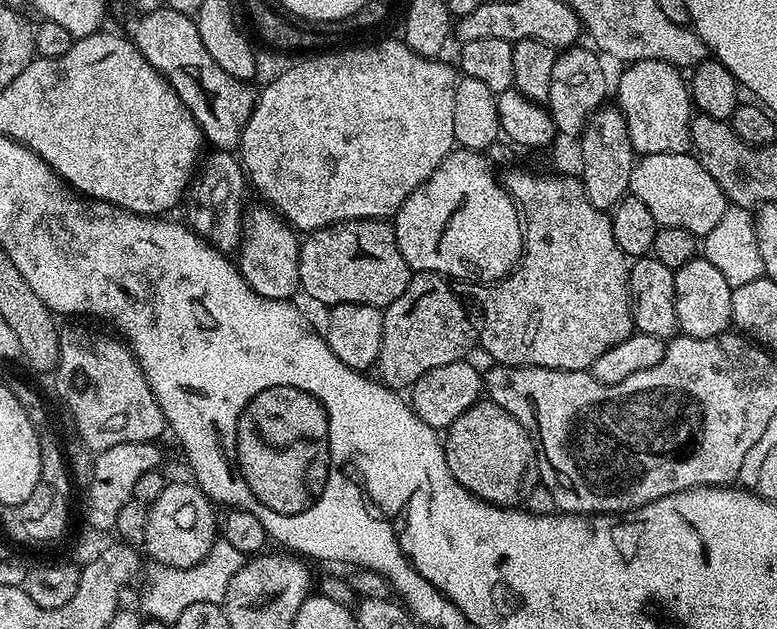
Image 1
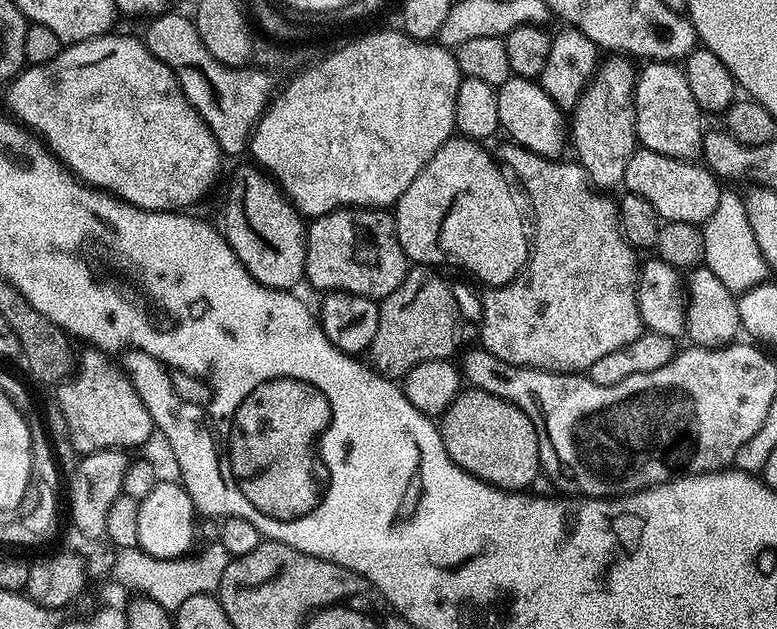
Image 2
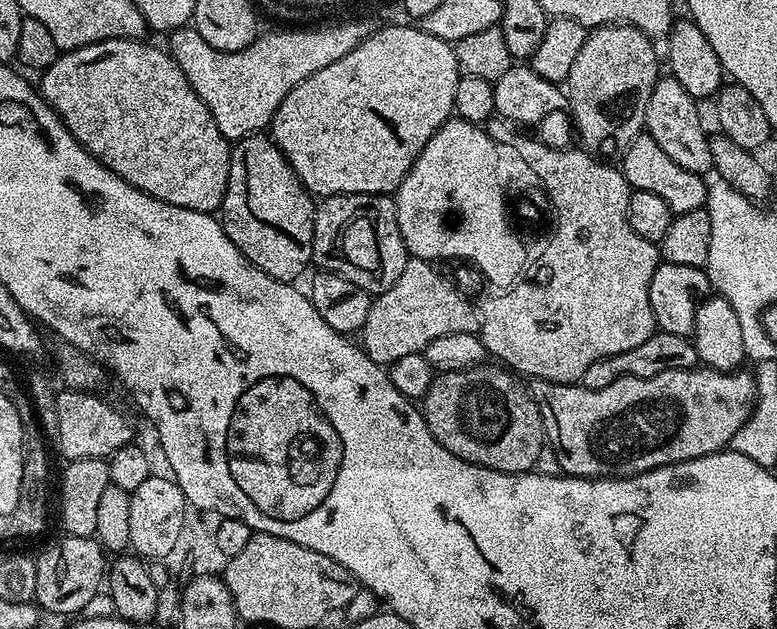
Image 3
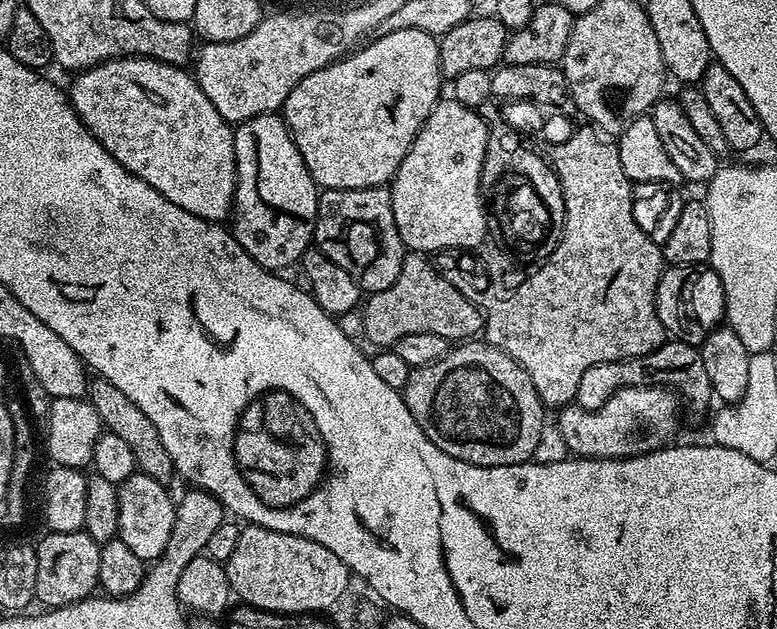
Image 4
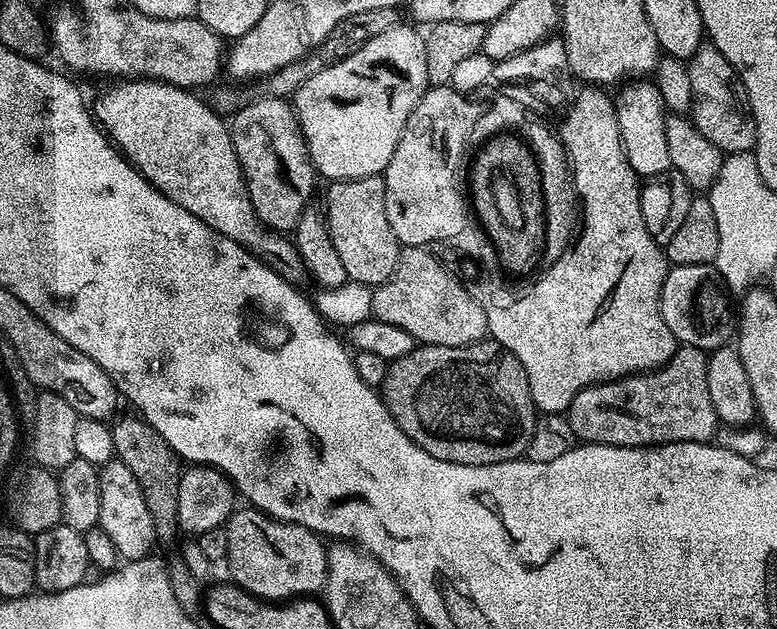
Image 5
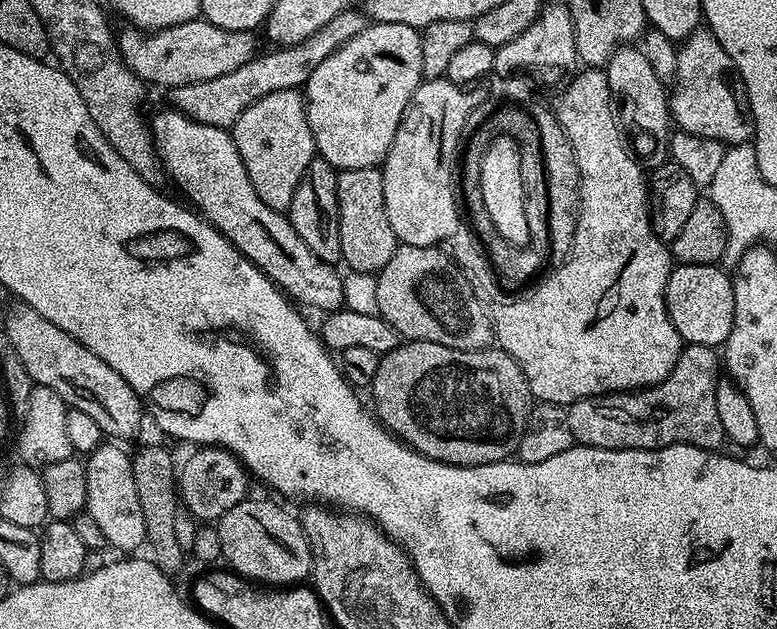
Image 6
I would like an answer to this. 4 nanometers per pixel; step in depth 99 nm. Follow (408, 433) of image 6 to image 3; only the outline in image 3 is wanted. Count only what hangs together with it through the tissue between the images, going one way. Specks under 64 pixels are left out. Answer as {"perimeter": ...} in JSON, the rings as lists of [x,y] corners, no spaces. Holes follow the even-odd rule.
{"perimeter":[[[485,362],[475,368],[439,373],[422,401],[424,421],[443,448],[466,462],[499,472],[531,472],[535,469],[538,454],[546,447],[542,414],[532,400],[531,391],[520,385],[522,380],[517,373],[503,366],[491,368],[490,365]]]}

